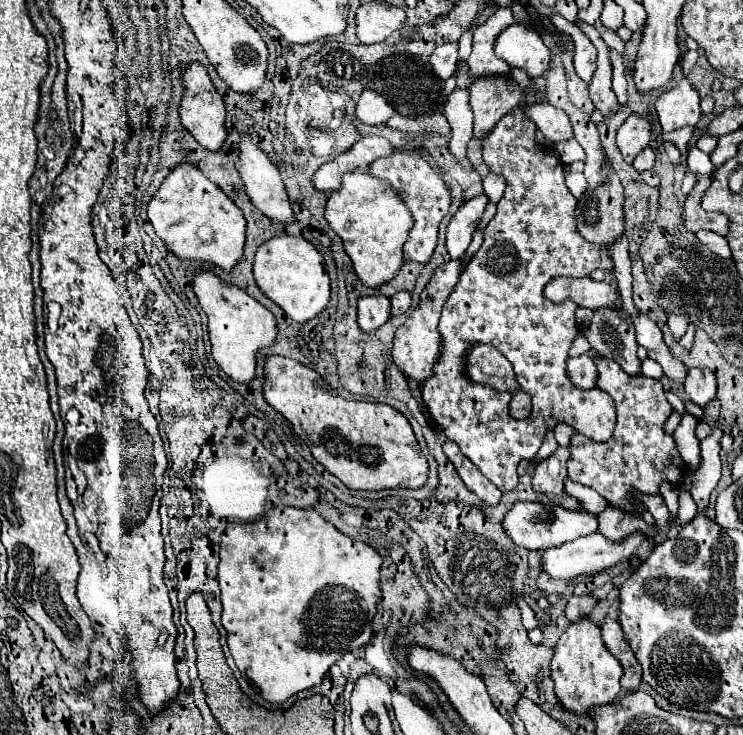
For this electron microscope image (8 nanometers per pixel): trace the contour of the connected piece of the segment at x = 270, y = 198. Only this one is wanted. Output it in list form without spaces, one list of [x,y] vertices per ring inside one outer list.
[[[243,135],[241,141],[239,141],[239,159],[237,159],[237,171],[243,179],[243,185],[245,185],[245,193],[247,197],[251,199],[251,203],[267,217],[275,219],[275,221],[293,221],[293,209],[291,209],[291,203],[289,203],[289,197],[287,197],[287,191],[285,191],[285,185],[281,181],[281,175],[279,175],[279,169],[269,161],[269,157],[259,149],[257,143],[253,143],[251,135]]]

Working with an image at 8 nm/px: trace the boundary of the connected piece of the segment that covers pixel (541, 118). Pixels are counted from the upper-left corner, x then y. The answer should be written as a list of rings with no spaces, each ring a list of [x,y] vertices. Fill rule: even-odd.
[[[547,101],[529,105],[529,119],[533,119],[533,123],[537,123],[537,129],[553,143],[567,141],[573,137],[569,117],[561,109],[549,105]]]

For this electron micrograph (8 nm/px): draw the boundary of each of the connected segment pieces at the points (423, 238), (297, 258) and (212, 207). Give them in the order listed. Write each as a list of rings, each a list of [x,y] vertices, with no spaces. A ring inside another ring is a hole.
[[[419,133],[419,135],[407,135],[407,141],[401,147],[393,147],[393,155],[375,159],[369,165],[369,173],[377,179],[383,179],[391,185],[391,189],[403,199],[403,203],[409,207],[415,223],[409,233],[409,239],[403,245],[405,259],[427,263],[433,255],[433,247],[437,245],[437,229],[443,221],[449,203],[451,203],[451,189],[441,179],[441,175],[427,163],[427,159],[421,157],[421,151],[425,151],[423,141],[433,137],[433,133]]]
[[[279,235],[267,239],[255,253],[253,275],[259,289],[297,323],[305,323],[319,315],[331,297],[329,275],[325,271],[323,257],[303,237]]]
[[[193,163],[171,169],[161,187],[149,201],[149,221],[169,251],[181,259],[217,265],[229,271],[243,257],[245,217],[241,209]]]

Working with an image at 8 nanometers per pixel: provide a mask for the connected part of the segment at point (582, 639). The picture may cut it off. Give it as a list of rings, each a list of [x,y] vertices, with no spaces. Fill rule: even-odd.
[[[581,619],[569,625],[563,641],[555,645],[555,655],[549,663],[549,669],[559,705],[575,715],[589,715],[593,707],[611,703],[621,689],[621,663],[617,663],[617,659],[605,651],[605,645],[601,643],[601,629],[589,619]]]

